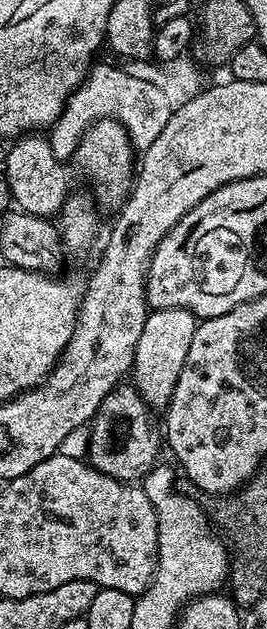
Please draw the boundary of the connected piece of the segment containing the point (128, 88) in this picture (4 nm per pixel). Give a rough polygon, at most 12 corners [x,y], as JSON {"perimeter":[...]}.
{"perimeter":[[96,63],[47,134],[55,160],[94,122],[123,124],[136,149],[174,107],[155,84]]}

